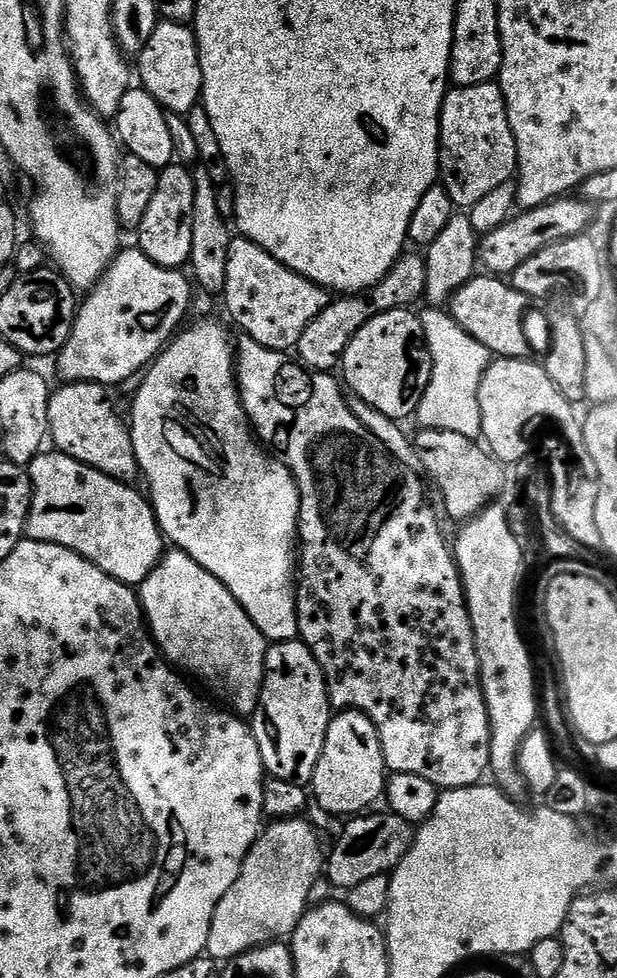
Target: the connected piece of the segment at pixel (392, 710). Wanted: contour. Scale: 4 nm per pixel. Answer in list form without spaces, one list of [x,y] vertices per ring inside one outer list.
[[[240,334],[234,340],[234,359],[236,362],[236,387],[240,390],[240,401],[244,407],[244,413],[248,416],[248,423],[252,425],[252,431],[257,440],[271,455],[282,461],[290,470],[290,474],[296,480],[296,485],[300,491],[300,518],[298,521],[298,587],[296,590],[296,613],[298,614],[298,633],[299,639],[304,641],[307,648],[314,654],[314,658],[318,662],[318,666],[324,675],[324,681],[328,687],[328,703],[336,710],[351,710],[361,712],[370,718],[370,722],[374,722],[374,726],[380,735],[380,745],[384,751],[384,766],[389,773],[401,772],[402,774],[418,774],[418,778],[426,778],[426,782],[434,782],[434,786],[441,790],[450,788],[472,788],[474,785],[481,783],[489,775],[490,769],[490,718],[486,710],[486,698],[482,690],[482,682],[480,681],[480,667],[478,666],[478,654],[476,653],[476,639],[474,638],[474,630],[472,629],[472,619],[468,613],[468,603],[464,597],[464,583],[460,581],[460,570],[456,567],[456,558],[453,549],[444,541],[444,532],[440,529],[440,524],[436,521],[436,512],[432,508],[428,508],[424,512],[424,484],[415,475],[413,469],[408,468],[404,464],[398,463],[392,455],[378,442],[378,438],[374,438],[374,434],[370,434],[370,430],[366,430],[366,426],[362,426],[362,422],[358,422],[358,418],[350,410],[348,400],[346,399],[345,389],[342,387],[339,379],[335,380],[335,375],[327,372],[309,371],[303,364],[297,362],[288,352],[275,352],[266,346],[262,346],[258,342],[254,342],[254,338]]]

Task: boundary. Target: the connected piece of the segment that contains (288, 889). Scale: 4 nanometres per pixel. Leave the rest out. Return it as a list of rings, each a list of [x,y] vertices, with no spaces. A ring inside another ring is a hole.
[[[277,820],[261,831],[250,854],[246,854],[246,862],[242,862],[238,882],[226,890],[226,898],[214,910],[206,949],[211,959],[227,962],[252,948],[291,937],[310,907],[307,902],[310,888],[322,876],[320,840],[306,821]]]

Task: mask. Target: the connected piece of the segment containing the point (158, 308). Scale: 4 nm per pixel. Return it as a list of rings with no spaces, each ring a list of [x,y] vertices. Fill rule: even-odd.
[[[139,246],[127,248],[116,253],[100,281],[85,295],[88,296],[85,300],[83,297],[82,303],[76,309],[76,321],[72,324],[70,338],[54,360],[57,370],[60,371],[61,381],[111,386],[120,384],[131,376],[139,377],[164,351],[185,323],[184,315],[192,304],[193,281],[187,275],[184,277],[183,271],[158,266]]]

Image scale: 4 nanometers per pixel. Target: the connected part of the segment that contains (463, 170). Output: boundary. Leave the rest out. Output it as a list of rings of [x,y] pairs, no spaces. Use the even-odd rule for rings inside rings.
[[[499,83],[453,87],[444,95],[440,111],[440,178],[453,205],[471,210],[498,186],[517,175],[516,139],[510,130],[508,107]]]

